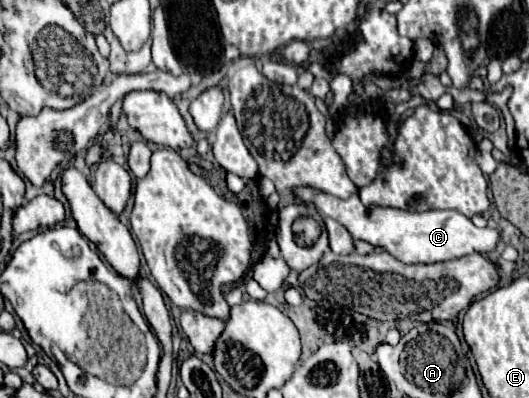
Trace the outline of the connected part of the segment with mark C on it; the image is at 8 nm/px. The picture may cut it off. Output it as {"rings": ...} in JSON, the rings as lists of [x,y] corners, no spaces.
{"rings":[[[298,187],[294,195],[298,197],[298,201],[314,205],[324,217],[332,217],[338,223],[342,223],[354,239],[362,239],[376,247],[382,247],[404,263],[438,263],[438,261],[460,259],[470,253],[490,253],[502,241],[498,229],[492,227],[480,229],[466,215],[460,215],[458,211],[432,209],[432,211],[412,213],[386,207],[366,209],[358,195],[352,195],[348,199],[338,199],[310,187]]]}

